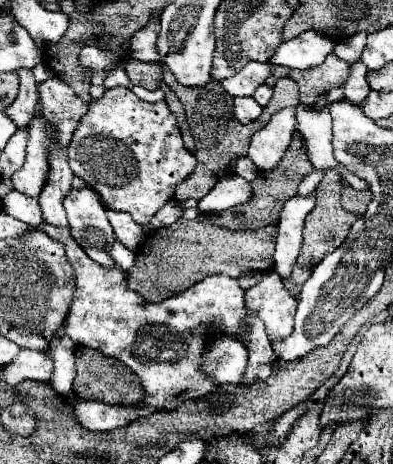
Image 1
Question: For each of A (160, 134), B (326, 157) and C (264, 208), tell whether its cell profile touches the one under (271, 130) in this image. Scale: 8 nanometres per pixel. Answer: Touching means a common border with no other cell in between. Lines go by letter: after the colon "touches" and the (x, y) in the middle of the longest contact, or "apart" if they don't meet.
A: apart
B: touches (295, 118)
C: touches (281, 157)

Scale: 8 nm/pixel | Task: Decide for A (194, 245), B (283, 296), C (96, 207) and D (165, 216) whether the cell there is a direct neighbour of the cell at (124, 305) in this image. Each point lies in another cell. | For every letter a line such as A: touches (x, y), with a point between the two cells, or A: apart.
A: touches (175, 294)
B: touches (256, 316)
C: touches (87, 254)
D: apart

